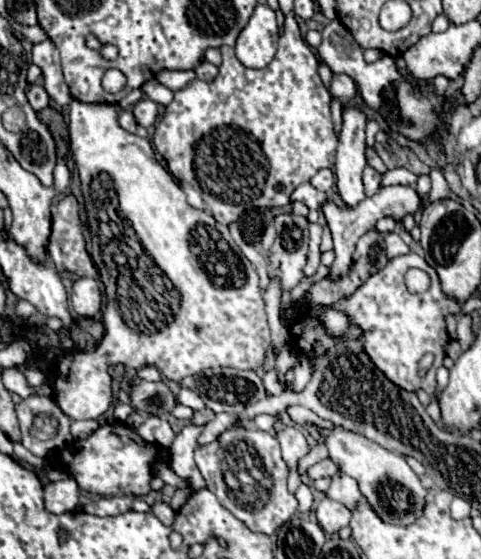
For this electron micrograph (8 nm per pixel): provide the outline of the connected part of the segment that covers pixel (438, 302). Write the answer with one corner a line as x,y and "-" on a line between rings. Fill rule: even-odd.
408,253
408,255
390,259
384,269
374,273
374,277
370,277
370,281
366,281
366,285
362,285
362,289
358,289
358,293
354,293
354,297
346,297
346,301
338,301
338,305
334,305
334,307
338,311
346,313
352,323
356,323
364,329
366,353
370,355
374,365
378,365
378,369
382,369
382,373
386,373
386,377
390,381
394,381
394,385
398,385
406,391
424,389
428,395
434,395
436,369
442,365
442,359
446,355
444,349
448,343
444,317
448,313
456,315
460,311
460,305
456,301
450,301
442,293
438,275
420,255
-
412,267
424,269
430,275
432,285
428,291
410,293
406,289
404,275
-
424,353
434,355
434,365
430,367
428,375
424,379
420,379
418,377
418,361
422,359

